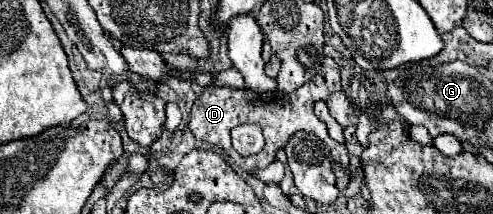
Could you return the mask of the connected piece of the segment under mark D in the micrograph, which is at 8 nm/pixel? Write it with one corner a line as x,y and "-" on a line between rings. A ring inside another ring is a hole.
325,56
321,70
313,76
313,80
309,80
305,86
297,88
297,92
291,94
281,94
281,92
267,92
267,94
259,94
259,92
251,92
251,90
235,90
235,88
221,88
221,86
205,86
201,98
193,104
191,108
191,120
189,120
189,130
193,132
193,136
197,140
203,140
207,144
217,144
221,146
247,174
253,174
257,170
267,168
267,164
271,164
275,160
275,150
283,148
285,142
289,140
289,136
293,136
299,130
305,132
313,132
315,136
319,136
329,148
331,148
331,156
337,162
335,168
335,176
337,176
337,186
343,192
349,184
349,178
341,172
341,168
345,168
349,164
349,152
345,148
345,144
335,142
329,132
325,122
321,122
315,114
313,114
313,102
317,100
327,100
329,94
341,90
341,82
339,82
339,66
335,64
333,58
-
239,124
259,124
263,128
263,136
265,136
265,146
259,154
255,156
241,156
235,152
235,148
231,146
231,128
239,126

